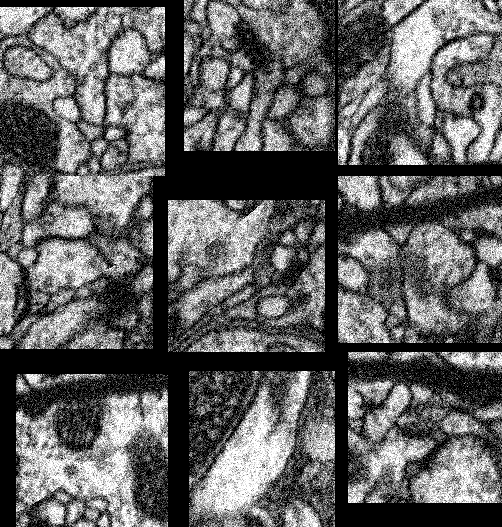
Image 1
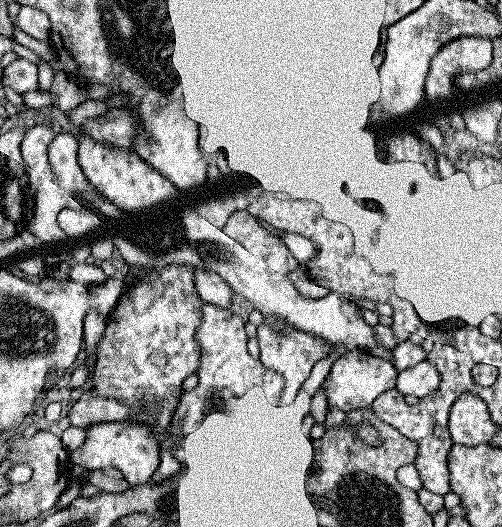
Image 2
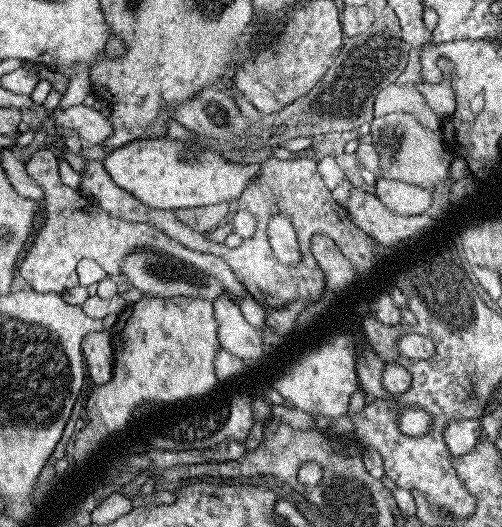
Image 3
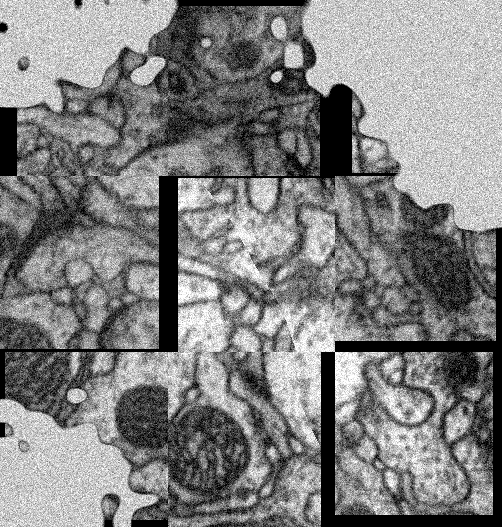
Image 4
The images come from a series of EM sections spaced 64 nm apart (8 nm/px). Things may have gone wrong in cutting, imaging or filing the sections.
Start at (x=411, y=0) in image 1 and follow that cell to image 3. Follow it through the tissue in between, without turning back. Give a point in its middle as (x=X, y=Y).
(x=406, y=6)

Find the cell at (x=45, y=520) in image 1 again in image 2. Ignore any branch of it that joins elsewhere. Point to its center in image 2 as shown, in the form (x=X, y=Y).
(x=385, y=337)

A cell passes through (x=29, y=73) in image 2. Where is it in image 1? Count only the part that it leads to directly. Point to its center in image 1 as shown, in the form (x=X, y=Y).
(x=213, y=73)

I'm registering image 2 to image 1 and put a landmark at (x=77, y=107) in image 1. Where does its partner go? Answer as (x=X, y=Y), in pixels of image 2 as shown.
(x=418, y=474)

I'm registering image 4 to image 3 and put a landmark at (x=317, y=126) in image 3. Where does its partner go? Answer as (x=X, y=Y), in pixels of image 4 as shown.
(x=281, y=98)

